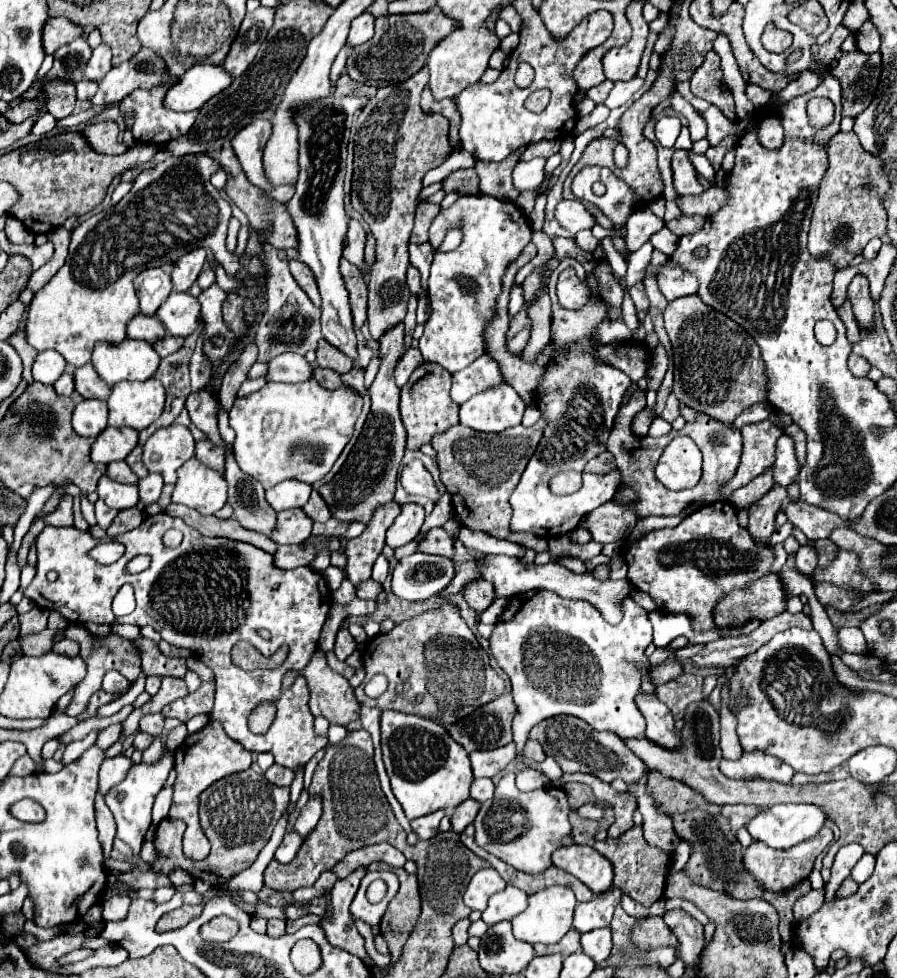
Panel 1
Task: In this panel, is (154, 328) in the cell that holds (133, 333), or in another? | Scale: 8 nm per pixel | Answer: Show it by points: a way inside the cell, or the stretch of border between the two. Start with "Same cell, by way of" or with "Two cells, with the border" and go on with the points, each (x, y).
Same cell, by way of (144, 331)

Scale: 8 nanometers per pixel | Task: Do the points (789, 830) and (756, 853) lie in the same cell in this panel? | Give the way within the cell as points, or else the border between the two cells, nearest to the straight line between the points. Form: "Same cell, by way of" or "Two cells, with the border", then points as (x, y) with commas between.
Two cells, with the border (754, 840), (763, 841), (768, 847), (773, 847), (777, 850), (788, 850), (799, 845), (802, 841), (813, 839), (825, 827)

